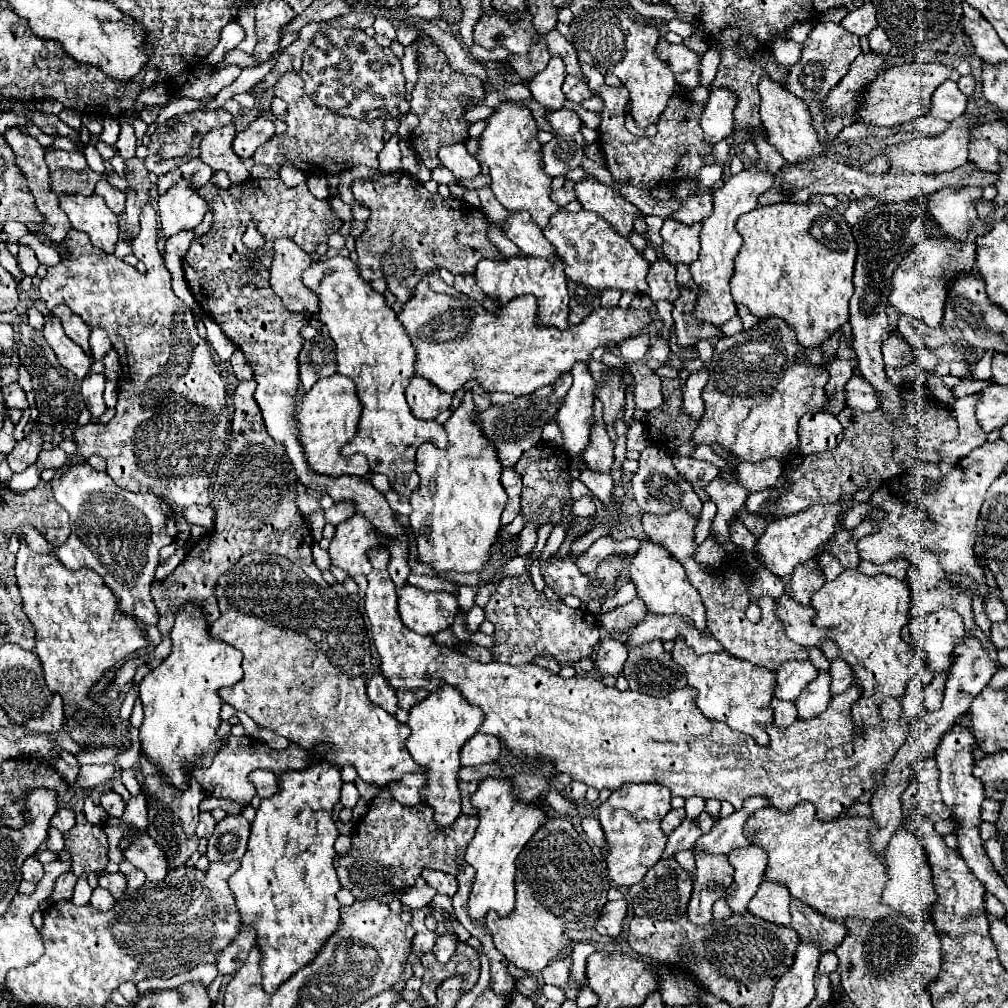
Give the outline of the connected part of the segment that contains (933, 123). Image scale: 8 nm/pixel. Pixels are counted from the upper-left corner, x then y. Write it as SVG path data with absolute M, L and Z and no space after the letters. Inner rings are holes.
M923 114L923 116L915 118L909 126L913 128L913 132L935 136L935 134L945 132L945 130L949 128L949 122L945 122L945 120L937 120L937 118L933 118L931 114Z

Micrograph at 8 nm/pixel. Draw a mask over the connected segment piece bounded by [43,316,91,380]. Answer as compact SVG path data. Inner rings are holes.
M57 316L47 318L47 322L43 326L43 334L45 334L45 340L49 342L49 346L53 348L53 352L57 354L59 362L67 370L71 370L79 380L87 378L87 374L91 372L91 358L81 350L81 346L77 346L63 332L63 326L61 326Z

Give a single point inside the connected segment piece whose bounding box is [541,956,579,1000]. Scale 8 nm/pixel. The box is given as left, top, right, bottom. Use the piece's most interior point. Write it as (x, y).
(557, 972)

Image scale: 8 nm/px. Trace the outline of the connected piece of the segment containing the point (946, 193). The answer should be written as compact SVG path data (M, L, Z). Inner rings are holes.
M975 186L941 188L941 190L937 190L929 196L929 212L945 234L951 234L955 240L965 240L967 234L969 234L969 220L977 218L975 200L979 200L981 194L983 194L983 188L975 188Z

